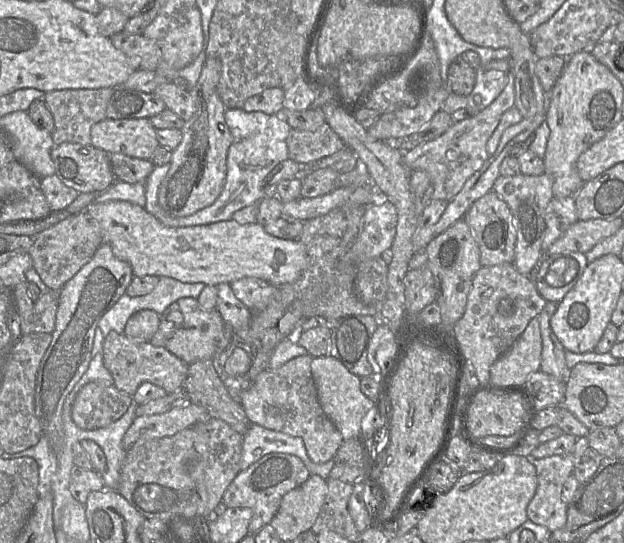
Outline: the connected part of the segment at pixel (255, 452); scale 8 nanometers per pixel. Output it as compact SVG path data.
M251 424L242 438L240 471L247 469L270 453L294 455L303 461L310 475L318 475L323 479L329 478L329 473L334 467L334 459L322 464L314 463L309 458L304 441L300 437Z

